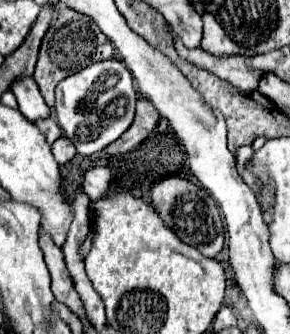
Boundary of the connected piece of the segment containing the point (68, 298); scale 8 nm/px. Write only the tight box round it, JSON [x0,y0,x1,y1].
[40,234,86,318]

